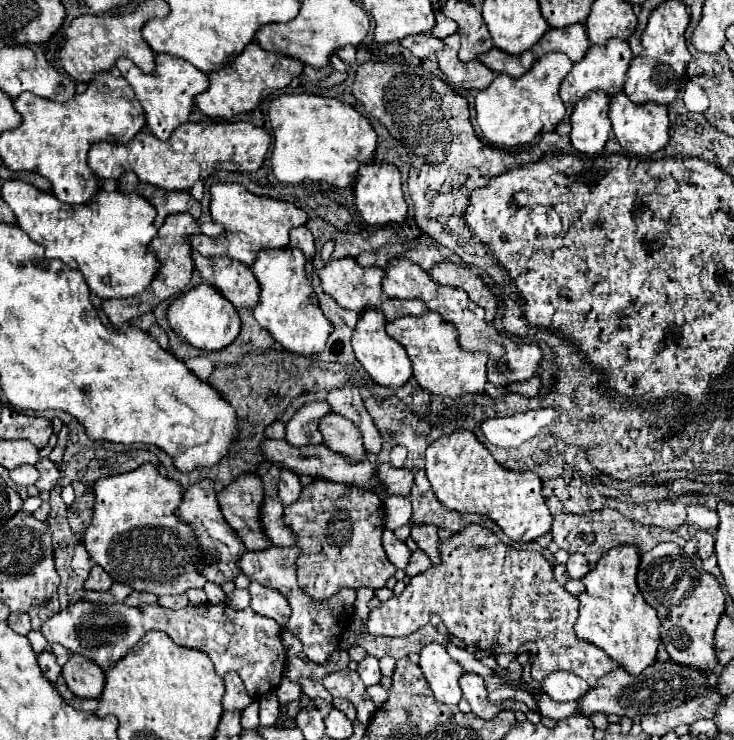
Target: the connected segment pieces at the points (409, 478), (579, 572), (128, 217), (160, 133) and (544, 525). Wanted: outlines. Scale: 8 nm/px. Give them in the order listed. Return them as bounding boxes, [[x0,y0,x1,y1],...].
[[376,464,414,496],[566,554,590,578],[2,180,162,298],[116,54,208,140],[426,430,552,542]]

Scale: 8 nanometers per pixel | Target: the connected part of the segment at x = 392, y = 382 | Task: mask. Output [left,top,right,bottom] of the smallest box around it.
[352,310,412,390]

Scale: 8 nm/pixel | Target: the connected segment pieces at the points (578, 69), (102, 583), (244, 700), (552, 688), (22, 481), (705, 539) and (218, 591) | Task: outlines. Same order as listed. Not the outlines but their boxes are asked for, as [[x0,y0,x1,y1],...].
[[560,40,634,104],[84,564,112,590],[222,672,252,710],[542,672,590,702],[10,466,38,486],[696,530,714,560],[204,584,226,604]]

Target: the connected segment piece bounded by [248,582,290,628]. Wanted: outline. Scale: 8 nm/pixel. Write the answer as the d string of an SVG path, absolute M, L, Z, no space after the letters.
M250 582L248 592L252 596L250 598L250 608L254 612L258 612L260 616L272 618L282 628L286 628L288 618L290 618L290 606L288 606L288 600L282 594L278 594L276 590L270 590L266 586L260 586L258 582Z

